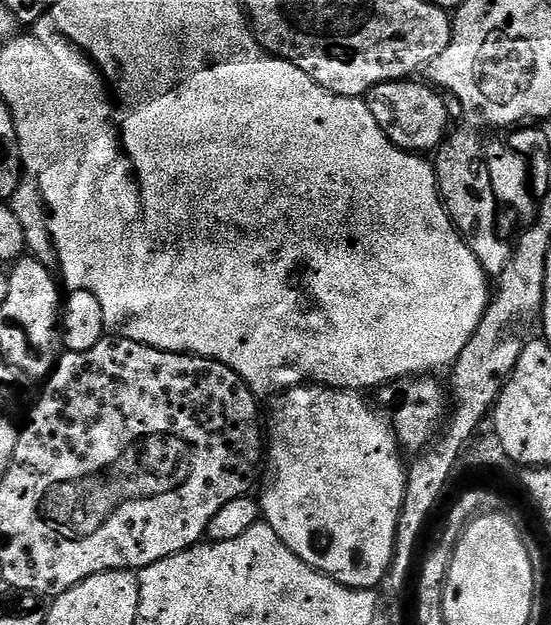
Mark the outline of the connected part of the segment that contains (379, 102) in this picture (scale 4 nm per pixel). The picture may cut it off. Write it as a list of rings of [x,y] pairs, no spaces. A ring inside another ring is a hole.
[[[418,79],[389,81],[383,85],[377,85],[368,94],[370,110],[372,115],[376,115],[384,135],[388,135],[388,139],[392,139],[392,143],[396,143],[396,147],[419,155],[429,154],[429,149],[434,149],[442,140],[442,144],[447,140],[448,132],[446,133],[446,128],[450,125],[450,109],[446,106],[445,100],[447,101],[447,98],[437,88],[431,87],[421,80],[418,82]]]

